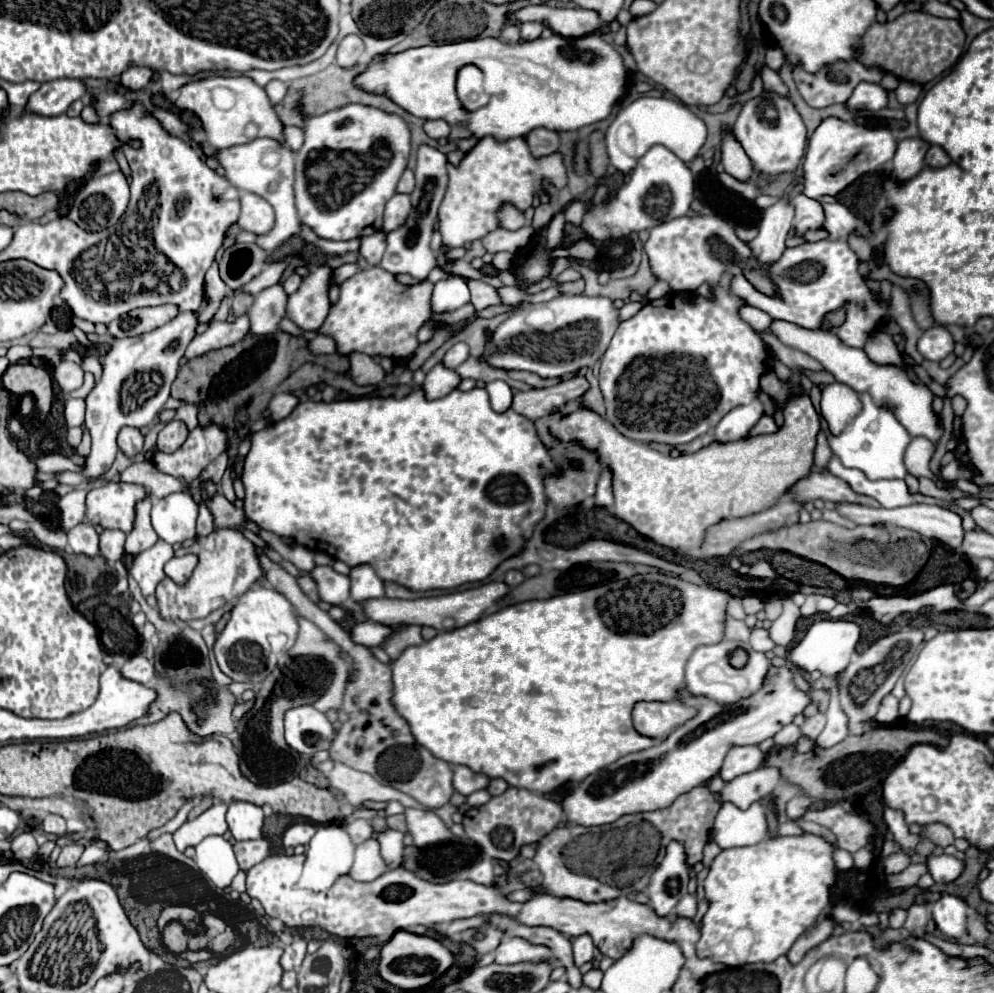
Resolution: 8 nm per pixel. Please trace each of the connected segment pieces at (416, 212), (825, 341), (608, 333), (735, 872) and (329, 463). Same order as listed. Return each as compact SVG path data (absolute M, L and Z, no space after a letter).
M421 144L417 150L415 190L411 192L413 210L401 228L387 232L387 250L379 264L381 268L385 268L391 274L405 272L405 274L411 274L415 280L425 280L427 274L437 266L437 256L433 254L429 244L431 244L435 216L443 200L445 188L447 188L447 156L429 144Z
M775 320L771 324L771 330L783 344L787 344L791 348L797 348L797 350L809 354L811 358L819 360L823 364L823 368L835 376L837 382L851 386L855 392L869 392L873 396L875 404L891 410L897 416L897 420L905 426L905 430L909 432L911 438L925 436L933 444L937 444L939 438L943 436L941 414L937 414L933 410L933 392L925 384L911 382L903 368L899 368L899 366L879 366L879 364L871 362L863 350L847 348L845 344L839 344L839 338L831 336L825 330L811 332L811 330L805 330L805 328L795 328L795 324L787 324L783 320Z
M555 285L531 296L527 307L511 314L493 332L483 356L493 368L527 370L541 378L557 378L583 366L593 366L607 350L617 326L619 310L613 306L613 300L587 294L564 295Z
M803 832L799 836L769 836L755 846L721 850L709 864L709 874L703 882L709 908L701 920L697 954L725 966L771 962L787 954L795 940L815 924L815 920L829 904L831 890L837 880L837 870L833 862L835 848L837 846L827 842L823 836Z
M473 388L473 390L469 390L469 392L453 390L453 392L449 392L447 396L437 398L437 400L431 400L431 402L425 400L423 390L413 390L409 396L405 396L405 398L401 398L401 400L397 400L397 398L357 398L357 400L333 400L333 402L301 402L301 404L291 412L291 416L287 416L287 418L283 418L283 420L279 420L279 422L273 422L273 424L267 426L265 430L261 430L261 432L257 432L257 434L251 436L251 450L249 450L247 458L245 458L245 466L243 466L243 476L241 476L241 478L243 478L243 484L245 484L245 506L243 506L243 508L245 508L245 512L247 512L247 516L249 516L253 522L257 522L261 528L271 530L271 532L275 532L275 534L279 534L279 536L283 536L283 538L293 538L295 542L307 546L307 548L313 550L313 552L317 552L317 550L319 550L319 552L325 552L325 554L329 554L329 556L333 556L333 558L345 562L349 568L355 568L355 566L361 566L361 564L369 564L369 566L375 568L375 572L377 572L377 576L379 576L381 580L397 582L399 586L405 586L405 588L409 588L409 590L413 590L413 592L427 592L427 590L451 590L451 588L457 588L457 586L463 586L463 584L469 584L469 582L481 582L481 580L485 580L503 560L507 560L507 558L519 554L519 552L523 550L525 542L531 538L535 526L545 518L547 496L545 496L543 480L545 480L547 476L559 476L559 474L561 474L561 470L557 468L557 464L551 460L547 448L543 446L543 442L541 442L541 438L539 438L539 434L537 434L535 424L533 424L531 420L527 420L525 416L519 416L519 414L517 414L515 410L511 410L511 408L505 410L505 412L495 412L495 410L491 408L491 404L489 404L489 394L487 394L487 390Z

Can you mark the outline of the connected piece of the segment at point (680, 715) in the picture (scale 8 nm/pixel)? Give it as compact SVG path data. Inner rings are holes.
M639 702L633 708L633 724L637 732L657 740L665 740L691 716L695 716L695 708L679 702Z

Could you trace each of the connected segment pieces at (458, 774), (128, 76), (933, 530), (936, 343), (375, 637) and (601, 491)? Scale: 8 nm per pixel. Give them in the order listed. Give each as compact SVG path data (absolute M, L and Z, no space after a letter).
M451 766L453 768L453 786L459 790L463 796L469 796L475 790L487 788L489 778L483 774L473 774L471 768L467 766Z
M131 66L127 72L121 74L121 84L129 90L143 90L153 76L153 70L141 68L141 66Z
M837 504L839 514L843 514L845 518L853 520L855 524L885 524L885 526L901 526L913 532L919 532L921 536L927 538L935 538L951 548L959 548L961 540L963 540L963 526L961 526L961 518L949 510L943 510L939 506L929 506L929 504L909 504L909 506L901 506L901 508L869 508L869 506L861 506L861 504Z
M933 326L925 330L917 342L917 350L921 352L921 356L925 360L935 360L935 362L941 362L943 358L947 358L953 352L953 346L955 342L943 326Z
M365 620L365 622L361 622L361 624L353 624L353 630L351 630L351 638L353 638L357 644L363 644L363 646L367 646L367 648L379 646L389 634L391 634L391 628L389 628L389 626L375 624L375 622L371 622L371 620Z
M601 472L597 480L597 492L595 492L595 504L609 508L613 504L611 500L611 472Z

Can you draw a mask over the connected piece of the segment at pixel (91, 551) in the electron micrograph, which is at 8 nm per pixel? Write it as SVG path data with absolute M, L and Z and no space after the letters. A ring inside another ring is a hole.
M87 522L77 524L75 528L71 528L67 532L67 538L69 538L69 548L75 554L85 554L85 556L99 554L99 536L91 524L87 524Z

